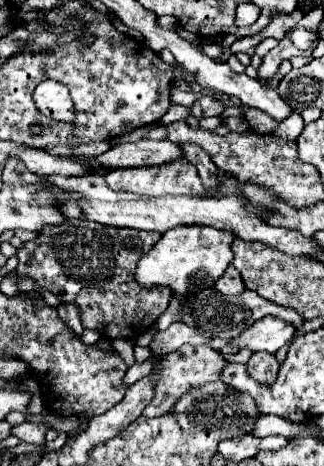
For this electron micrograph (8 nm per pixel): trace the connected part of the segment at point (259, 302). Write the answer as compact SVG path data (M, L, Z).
M207 290L199 296L189 296L189 300L177 300L173 296L167 312L161 314L161 318L157 320L157 330L167 330L173 322L181 320L181 322L189 324L191 328L195 328L197 332L205 332L205 336L209 336L209 338L237 338L239 334L243 334L247 328L251 328L257 320L261 320L267 314L283 318L283 320L295 324L297 328L303 326L303 318L293 308L277 306L275 302L261 298L253 290L245 290L237 296L225 296L225 294L219 294L217 290Z

